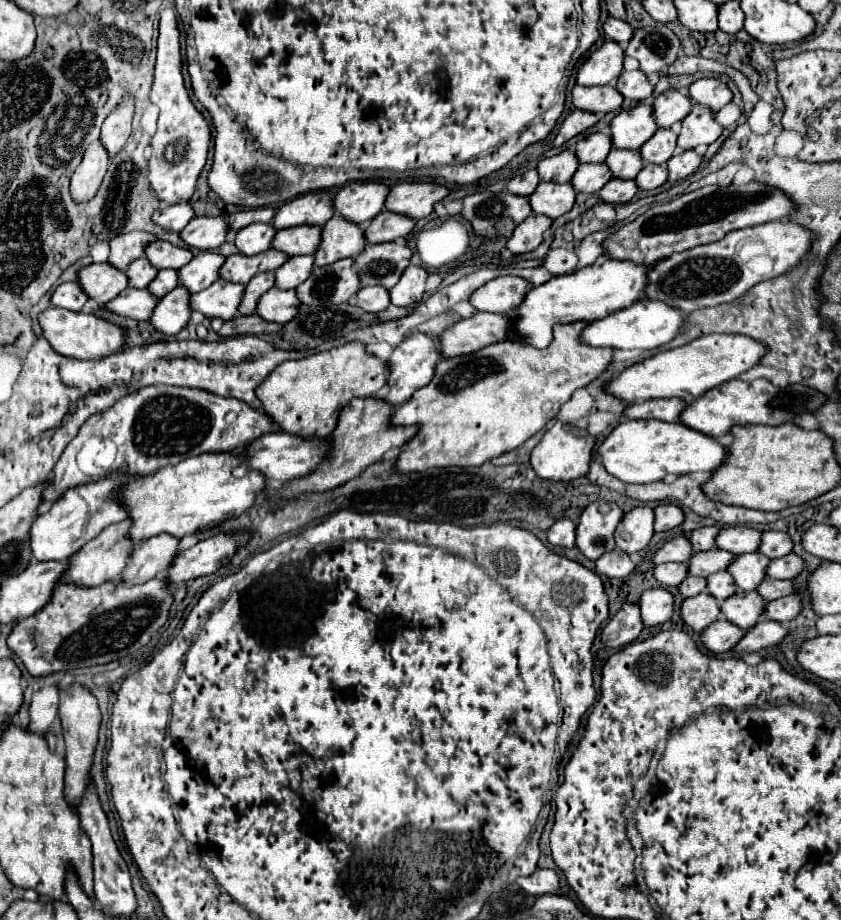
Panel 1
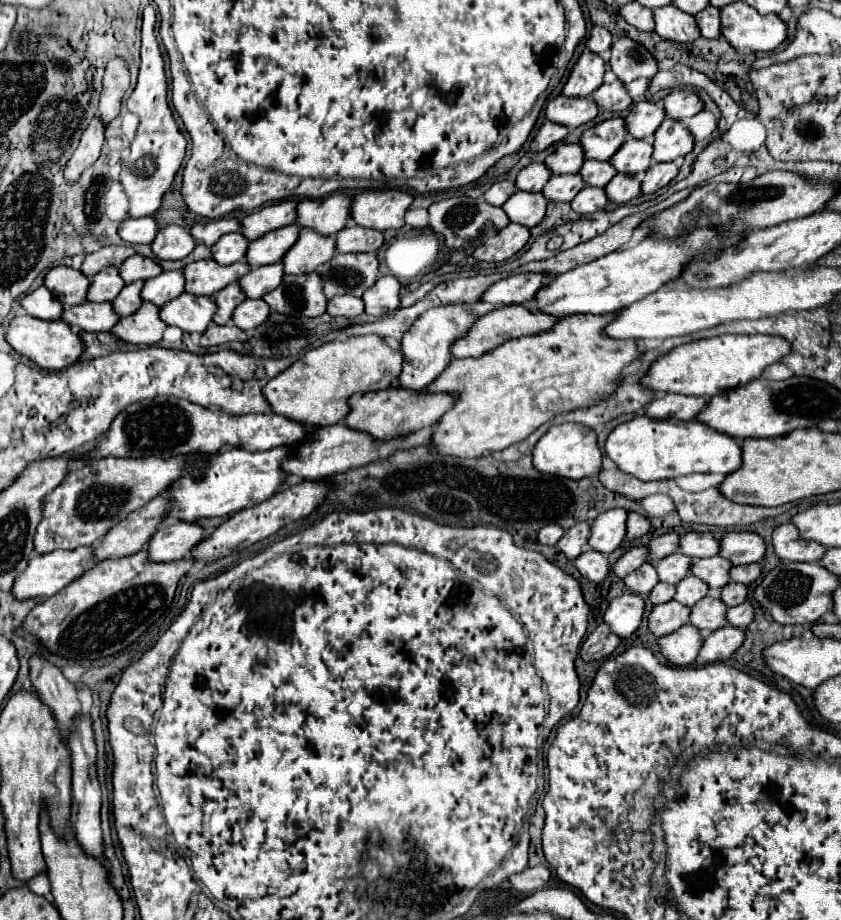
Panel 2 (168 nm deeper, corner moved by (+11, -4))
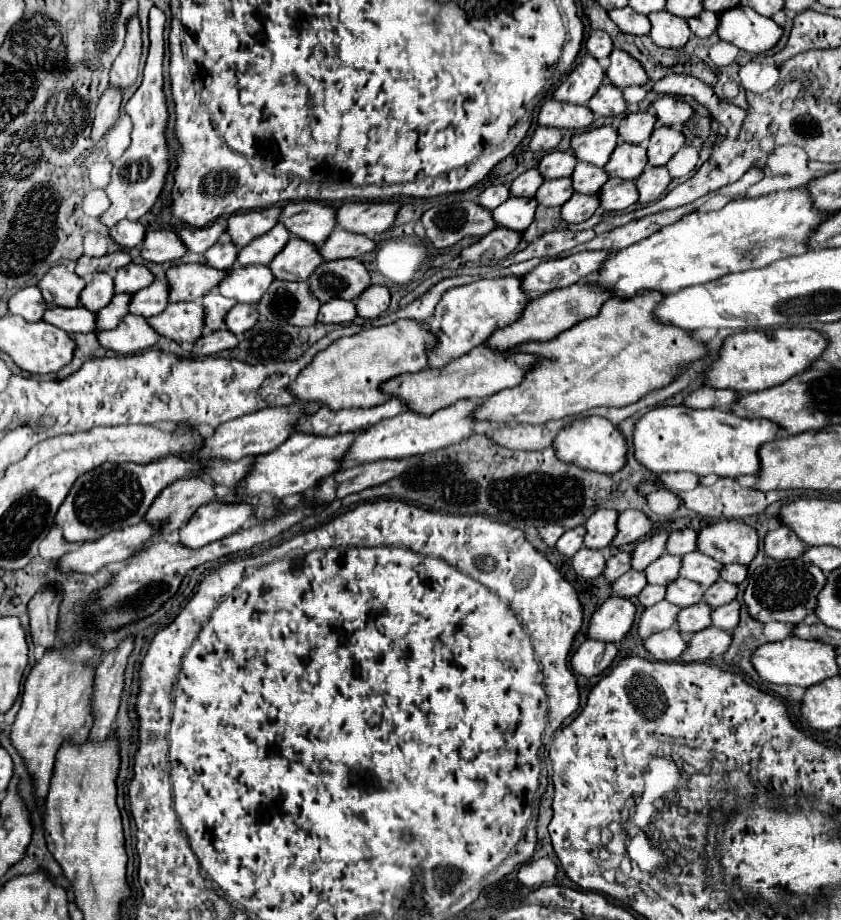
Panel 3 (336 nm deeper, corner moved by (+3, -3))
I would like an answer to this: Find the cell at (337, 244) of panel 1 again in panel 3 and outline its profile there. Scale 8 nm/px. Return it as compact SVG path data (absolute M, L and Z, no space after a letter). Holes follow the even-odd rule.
M290 238L286 248L270 262L270 270L278 280L302 282L324 262L318 246L302 238Z

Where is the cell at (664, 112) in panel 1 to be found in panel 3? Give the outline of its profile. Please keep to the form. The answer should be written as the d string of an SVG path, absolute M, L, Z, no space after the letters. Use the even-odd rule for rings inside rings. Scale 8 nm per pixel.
M652 110L636 112L636 114L628 114L626 118L622 118L618 126L618 134L624 142L642 144L652 136L654 126L656 126L656 116Z

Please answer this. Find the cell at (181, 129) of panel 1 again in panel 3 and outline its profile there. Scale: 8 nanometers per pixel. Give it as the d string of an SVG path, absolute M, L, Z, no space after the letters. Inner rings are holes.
M152 6L150 10L150 50L148 60L144 68L144 80L136 94L126 104L126 114L132 118L134 130L132 130L132 144L130 148L114 162L112 168L112 182L106 186L106 194L112 202L112 206L102 214L102 222L106 226L114 226L120 220L140 220L158 200L168 168L170 168L170 150L166 140L166 124L168 124L168 104L164 96L164 26L166 16L158 6Z

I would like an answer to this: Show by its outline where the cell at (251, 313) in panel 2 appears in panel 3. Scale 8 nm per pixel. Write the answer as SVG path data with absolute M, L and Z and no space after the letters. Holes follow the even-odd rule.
M236 304L226 316L226 326L230 332L242 334L248 332L258 322L258 318L260 314L256 310L256 304Z

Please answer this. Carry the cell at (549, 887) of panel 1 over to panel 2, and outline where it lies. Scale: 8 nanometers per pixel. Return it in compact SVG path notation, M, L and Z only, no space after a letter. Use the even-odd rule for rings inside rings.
M544 865L538 867L526 867L520 873L510 875L510 883L520 891L520 893L532 893L542 889L550 879L550 871Z

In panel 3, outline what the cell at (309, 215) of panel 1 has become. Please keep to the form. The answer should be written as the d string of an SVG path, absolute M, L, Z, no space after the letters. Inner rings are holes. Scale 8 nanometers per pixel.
M280 206L244 212L244 214L234 214L228 218L228 230L226 232L238 244L238 248L244 248L254 238L270 232L278 224L280 214L282 214Z

